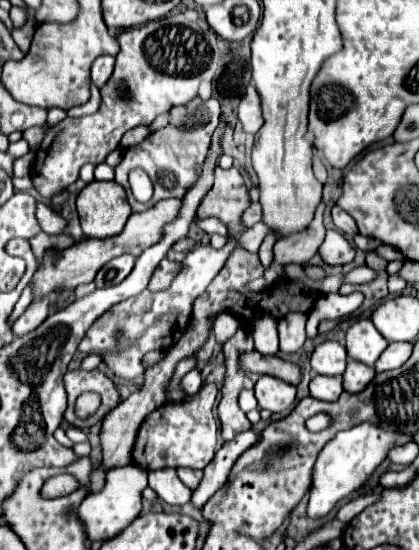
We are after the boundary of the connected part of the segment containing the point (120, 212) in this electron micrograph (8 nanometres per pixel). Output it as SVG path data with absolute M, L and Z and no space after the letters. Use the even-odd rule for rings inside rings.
M91 182L77 196L77 214L85 238L109 238L123 230L131 206L117 182Z

